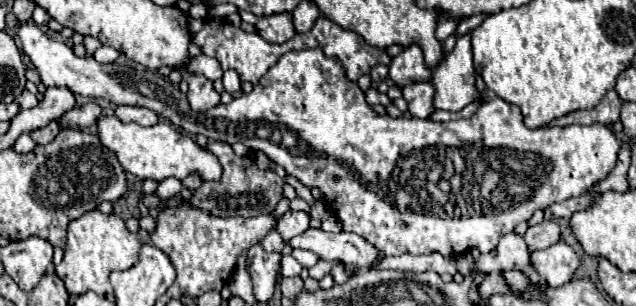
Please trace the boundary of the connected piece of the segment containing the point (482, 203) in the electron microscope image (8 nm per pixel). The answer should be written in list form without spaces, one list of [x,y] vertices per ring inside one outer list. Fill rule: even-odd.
[[[18,23],[18,25],[16,25],[16,35],[18,35],[18,37],[20,37],[20,41],[22,41],[22,51],[24,51],[24,55],[28,55],[28,57],[30,57],[30,61],[32,61],[32,63],[34,63],[34,67],[36,67],[36,71],[38,71],[38,75],[40,75],[40,79],[42,79],[42,83],[44,83],[44,85],[46,85],[46,87],[68,87],[68,89],[70,89],[70,91],[72,91],[72,93],[76,93],[76,95],[82,95],[82,97],[100,97],[100,99],[108,99],[108,101],[112,101],[112,103],[116,103],[116,105],[138,105],[138,107],[148,107],[148,109],[152,109],[152,111],[156,111],[156,113],[158,113],[158,115],[162,115],[162,117],[166,117],[166,119],[170,119],[170,121],[172,121],[172,123],[174,123],[174,125],[176,125],[176,127],[180,127],[180,129],[184,129],[184,131],[188,131],[188,133],[194,133],[194,135],[198,135],[198,133],[202,133],[202,135],[206,135],[206,137],[208,137],[208,139],[210,139],[210,141],[224,141],[224,143],[236,143],[236,141],[240,141],[240,143],[244,143],[244,145],[246,145],[246,147],[250,147],[250,149],[256,149],[256,151],[264,151],[264,153],[266,153],[266,155],[268,155],[268,157],[270,157],[270,159],[272,159],[272,161],[274,161],[274,163],[278,163],[278,165],[282,165],[282,167],[284,167],[284,169],[286,169],[286,173],[290,173],[290,175],[294,175],[294,177],[296,177],[296,179],[298,179],[298,181],[300,181],[300,183],[302,183],[302,185],[306,185],[306,187],[308,187],[308,189],[312,189],[312,187],[318,187],[318,189],[320,189],[320,191],[322,191],[322,195],[324,195],[324,197],[326,197],[326,201],[328,201],[328,205],[330,205],[330,209],[336,209],[336,217],[338,217],[338,219],[340,219],[340,221],[342,221],[342,225],[344,225],[344,231],[352,231],[352,233],[356,233],[356,235],[360,235],[360,237],[364,237],[364,239],[366,239],[366,241],[368,241],[368,243],[372,243],[372,245],[374,245],[374,247],[376,247],[376,249],[378,249],[378,251],[380,251],[380,257],[392,257],[392,255],[404,255],[404,253],[410,253],[410,255],[424,255],[424,253],[432,253],[432,251],[438,251],[438,253],[442,253],[442,255],[444,255],[444,257],[460,257],[460,255],[464,255],[464,253],[468,253],[468,251],[470,251],[470,249],[472,249],[472,247],[476,247],[476,249],[478,249],[478,251],[480,251],[480,253],[490,253],[490,251],[492,251],[492,249],[494,249],[494,247],[496,247],[496,243],[498,243],[498,239],[500,239],[500,237],[502,237],[502,235],[506,235],[506,233],[510,233],[510,231],[512,231],[512,229],[514,229],[514,227],[516,227],[516,225],[518,225],[518,223],[522,223],[522,221],[528,221],[528,219],[530,219],[530,217],[532,217],[532,213],[534,213],[534,211],[536,211],[536,209],[546,209],[546,207],[548,207],[548,205],[552,205],[552,203],[556,203],[556,201],[558,201],[558,199],[568,199],[568,197],[576,197],[576,195],[584,195],[584,193],[588,193],[588,191],[590,191],[590,187],[592,187],[592,185],[594,185],[594,183],[596,183],[596,181],[600,181],[600,179],[604,179],[604,177],[606,177],[606,175],[608,175],[608,173],[610,173],[610,171],[612,171],[612,167],[614,167],[614,163],[616,163],[616,157],[618,157],[618,149],[620,149],[620,143],[618,143],[618,139],[616,139],[616,137],[614,137],[614,133],[612,133],[612,129],[610,129],[610,127],[606,127],[606,125],[590,125],[590,127],[584,127],[584,125],[568,125],[568,127],[540,127],[540,129],[534,129],[534,131],[532,131],[532,129],[528,129],[528,127],[526,127],[526,125],[524,125],[524,121],[522,121],[522,113],[520,113],[520,109],[518,109],[518,107],[514,107],[514,105],[510,105],[510,103],[506,103],[506,101],[502,101],[502,99],[498,99],[498,97],[496,97],[496,99],[490,99],[490,101],[486,101],[486,103],[484,103],[484,105],[482,105],[482,107],[480,107],[480,109],[478,109],[478,111],[476,111],[476,113],[474,113],[474,115],[472,115],[472,117],[470,117],[470,119],[460,119],[460,121],[446,121],[446,123],[438,123],[438,121],[432,121],[432,119],[416,119],[416,117],[410,117],[410,119],[406,119],[406,117],[398,117],[398,119],[392,119],[392,117],[390,117],[390,115],[378,115],[378,113],[374,113],[374,109],[372,109],[372,107],[370,107],[370,105],[368,105],[368,103],[366,103],[366,99],[364,99],[364,91],[362,91],[362,89],[360,89],[360,87],[358,87],[358,83],[354,83],[354,81],[348,81],[348,79],[346,79],[346,75],[344,75],[344,69],[342,69],[342,63],[340,63],[340,61],[338,61],[338,59],[332,59],[332,57],[326,57],[326,55],[324,55],[324,53],[322,53],[322,51],[320,51],[320,49],[304,49],[304,51],[288,51],[288,53],[286,53],[286,55],[282,55],[282,57],[280,57],[280,59],[278,59],[278,63],[276,63],[276,65],[274,65],[274,67],[270,67],[270,69],[268,69],[268,73],[266,73],[266,75],[264,75],[264,77],[262,77],[262,79],[260,79],[260,83],[258,83],[258,85],[256,85],[256,87],[254,87],[254,89],[252,89],[252,91],[250,91],[250,93],[248,93],[248,95],[242,95],[242,97],[240,97],[240,99],[234,99],[234,101],[232,101],[232,103],[228,103],[228,105],[216,105],[216,107],[212,107],[212,109],[208,109],[208,111],[206,111],[206,113],[196,113],[196,111],[192,111],[192,109],[190,109],[190,107],[188,107],[188,99],[186,99],[186,95],[184,95],[184,93],[182,93],[182,91],[180,91],[180,89],[178,89],[178,87],[174,87],[174,85],[172,85],[172,83],[170,83],[170,79],[168,79],[168,77],[162,77],[162,75],[160,75],[160,73],[158,73],[158,71],[150,71],[150,69],[146,69],[146,67],[144,67],[144,65],[138,65],[138,63],[136,63],[136,65],[134,65],[134,63],[128,63],[128,61],[126,61],[126,65],[122,65],[122,63],[116,63],[116,61],[114,61],[114,63],[108,63],[108,65],[102,65],[102,63],[96,63],[96,61],[94,61],[94,57],[84,57],[84,59],[82,59],[82,57],[76,57],[76,55],[74,55],[74,51],[72,51],[72,47],[70,47],[70,45],[66,45],[66,43],[62,43],[62,41],[52,41],[52,39],[50,39],[50,37],[46,37],[46,35],[44,35],[44,33],[42,33],[42,31],[40,31],[40,29],[38,29],[38,27],[36,27],[36,25],[32,25],[32,23]],[[440,145],[444,145],[444,147],[448,147],[448,149],[452,149],[452,155],[450,155],[450,159],[452,159],[452,165],[454,165],[454,173],[452,173],[452,177],[450,177],[450,179],[448,179],[448,183],[450,183],[450,185],[454,185],[454,187],[458,187],[458,185],[460,185],[460,183],[462,183],[462,185],[464,185],[464,195],[462,195],[462,189],[460,189],[460,193],[458,193],[458,195],[456,195],[456,193],[448,193],[448,199],[442,199],[442,203],[436,203],[436,205],[426,205],[426,211],[424,211],[424,209],[422,209],[422,205],[418,205],[418,209],[408,209],[408,207],[406,207],[406,205],[402,205],[402,207],[400,207],[400,205],[398,205],[398,203],[396,203],[396,199],[394,199],[394,197],[392,197],[392,193],[388,193],[388,197],[390,197],[390,203],[388,203],[388,197],[386,197],[386,199],[384,199],[384,195],[380,195],[380,191],[384,191],[384,187],[388,187],[388,179],[390,179],[390,175],[392,175],[392,167],[394,167],[394,165],[396,165],[396,161],[398,161],[398,157],[404,157],[404,155],[408,155],[408,153],[410,153],[410,151],[414,151],[414,149],[420,149],[420,147],[440,147]]]

